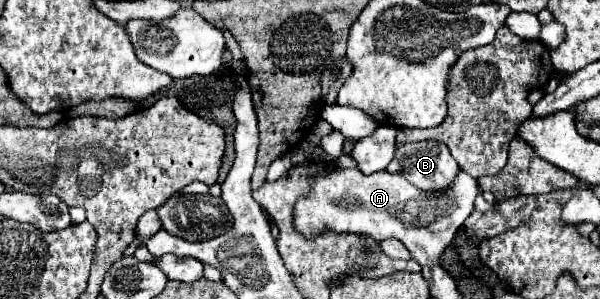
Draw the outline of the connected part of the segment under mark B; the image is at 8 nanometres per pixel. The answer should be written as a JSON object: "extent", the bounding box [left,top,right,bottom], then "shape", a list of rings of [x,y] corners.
{"extent":[387,141,461,191],"shape":[[[423,141],[399,145],[387,171],[403,173],[403,177],[421,191],[445,191],[451,189],[461,169],[447,145]]]}

